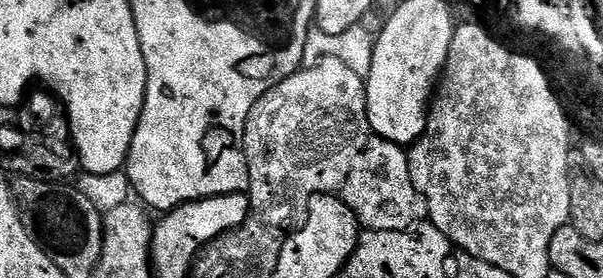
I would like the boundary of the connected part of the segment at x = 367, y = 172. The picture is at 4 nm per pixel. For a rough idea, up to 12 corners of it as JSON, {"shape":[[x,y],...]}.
{"shape":[[372,136],[341,196],[364,230],[427,217],[404,146]]}

